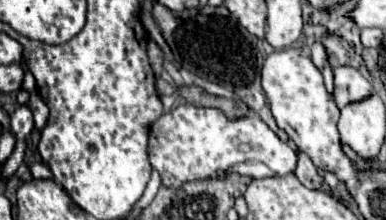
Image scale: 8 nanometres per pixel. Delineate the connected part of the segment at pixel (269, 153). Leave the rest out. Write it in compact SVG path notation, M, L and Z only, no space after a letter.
M194 105L176 107L152 123L148 133L148 155L152 167L158 169L162 183L170 187L222 173L248 175L252 179L282 177L294 173L298 163L296 151L288 143L282 143L256 113L230 121L218 109Z

